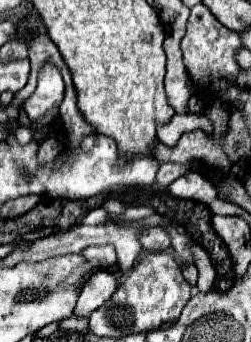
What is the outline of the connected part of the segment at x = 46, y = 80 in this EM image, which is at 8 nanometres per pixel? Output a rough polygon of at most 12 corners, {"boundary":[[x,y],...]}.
{"boundary":[[54,64],[38,72],[38,86],[24,102],[34,122],[64,98],[64,82]]}

